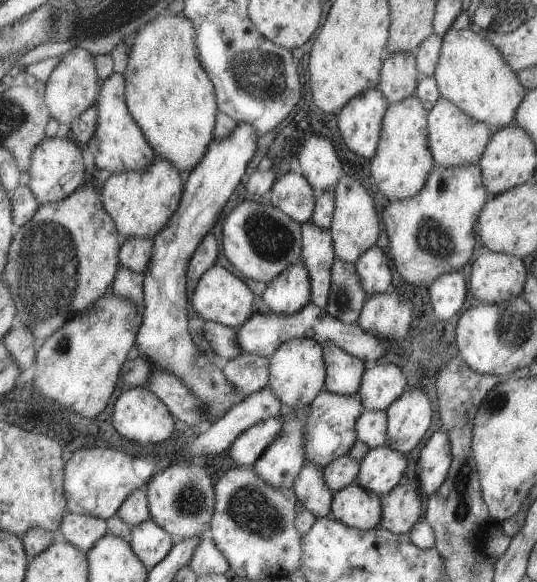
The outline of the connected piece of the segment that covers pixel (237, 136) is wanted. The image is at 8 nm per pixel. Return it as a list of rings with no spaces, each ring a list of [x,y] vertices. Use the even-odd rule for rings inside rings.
[[[236,123],[227,137],[211,138],[202,159],[184,177],[177,209],[167,221],[167,225],[151,237],[152,254],[146,270],[142,273],[143,311],[140,313],[141,325],[135,336],[135,349],[153,368],[170,373],[179,379],[202,404],[205,419],[203,423],[207,425],[223,417],[238,399],[223,372],[197,349],[187,331],[185,270],[197,244],[215,225],[229,195],[241,181],[247,163],[254,157],[257,138],[258,135],[252,125],[243,123]]]

